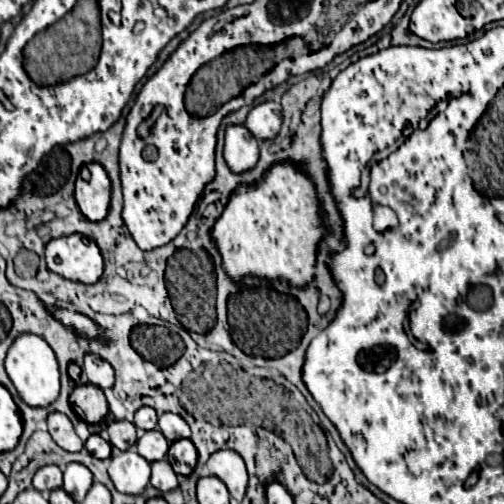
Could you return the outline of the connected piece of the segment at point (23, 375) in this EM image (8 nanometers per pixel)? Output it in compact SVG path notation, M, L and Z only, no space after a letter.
M27 333L23 337L17 337L7 353L5 369L7 369L7 375L19 393L21 401L27 403L29 407L49 407L51 403L57 401L57 397L59 397L57 359L55 359L53 349L39 335Z

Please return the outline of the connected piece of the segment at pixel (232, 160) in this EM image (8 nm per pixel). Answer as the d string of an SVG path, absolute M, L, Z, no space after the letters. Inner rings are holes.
M231 125L225 131L225 161L233 173L245 173L259 161L259 141L245 127Z

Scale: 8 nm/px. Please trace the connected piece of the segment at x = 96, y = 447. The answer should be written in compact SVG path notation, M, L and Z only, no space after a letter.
M91 435L85 443L87 451L97 459L109 459L111 457L111 445L101 435Z

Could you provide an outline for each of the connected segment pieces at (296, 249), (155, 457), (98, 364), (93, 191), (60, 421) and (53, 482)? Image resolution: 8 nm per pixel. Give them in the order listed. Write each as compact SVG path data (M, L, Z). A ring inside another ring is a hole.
M273 165L261 183L253 187L243 187L241 193L235 193L223 211L223 217L215 223L215 241L219 241L219 251L223 255L223 267L227 275L239 279L243 275L257 275L267 279L283 277L291 281L291 285L307 285L311 281L311 273L315 267L315 249L317 241L321 239L321 213L319 213L319 199L315 187L305 173L295 169L293 165Z
M159 429L151 431L151 433L145 433L139 441L137 441L137 451L141 457L145 457L149 463L155 463L155 461L161 461L167 457L167 449L169 449L169 443L167 439L163 437L163 433L159 433Z
M87 355L85 357L85 363L83 363L83 373L87 375L87 379L101 387L101 389L109 389L113 387L115 383L115 375L113 375L113 369L111 365L107 365L107 361L95 357L95 355Z
M87 165L91 173L91 181L85 183L81 177L75 183L75 201L81 213L89 221L103 221L109 213L111 203L111 181L107 171L101 165Z
M51 413L47 417L47 425L49 425L49 433L55 439L55 443L59 447L63 447L65 451L77 453L83 449L83 441L77 437L71 421L67 419L67 415L63 413Z
M57 465L41 467L33 477L33 487L41 493L51 493L61 487L61 469Z

